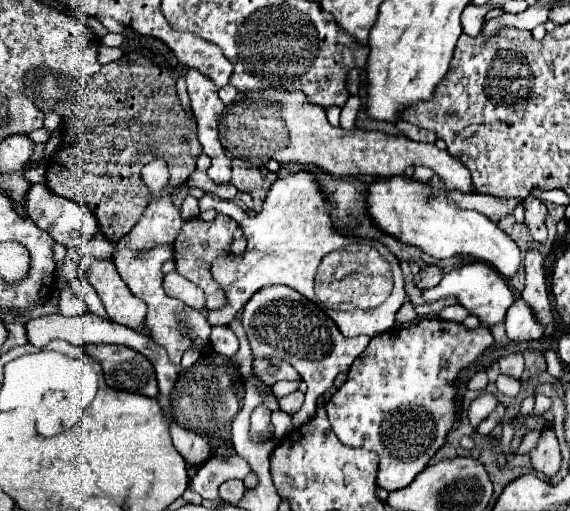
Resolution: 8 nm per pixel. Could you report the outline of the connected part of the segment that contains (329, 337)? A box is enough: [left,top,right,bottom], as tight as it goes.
[243,286,369,428]

